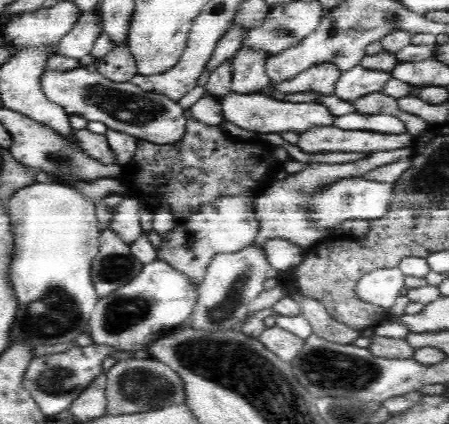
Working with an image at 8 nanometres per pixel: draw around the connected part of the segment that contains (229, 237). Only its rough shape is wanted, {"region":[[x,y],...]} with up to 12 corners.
{"region":[[240,197],[204,204],[162,237],[158,259],[204,280],[214,254],[260,232]]}

